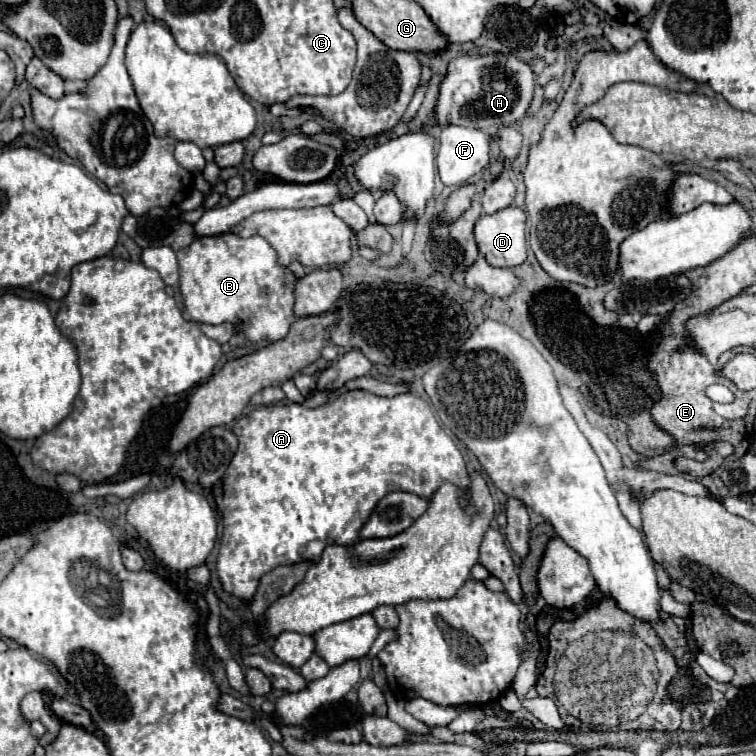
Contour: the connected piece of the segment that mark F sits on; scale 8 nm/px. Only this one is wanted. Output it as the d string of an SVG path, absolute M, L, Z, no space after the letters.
M445 126L437 152L439 178L445 186L465 184L471 176L481 174L489 162L489 140L493 134L463 126Z

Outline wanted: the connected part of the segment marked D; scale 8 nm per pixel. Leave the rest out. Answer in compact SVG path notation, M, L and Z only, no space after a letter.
M507 206L475 224L475 242L481 256L497 268L515 268L527 258L525 212Z

